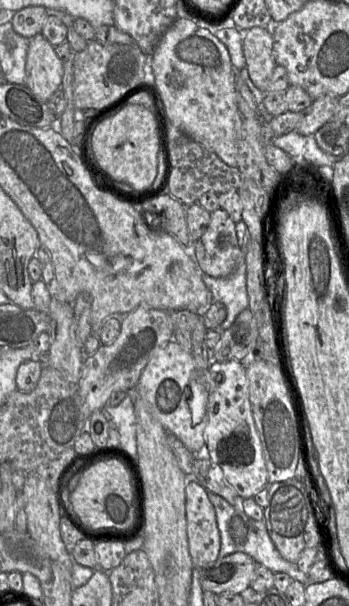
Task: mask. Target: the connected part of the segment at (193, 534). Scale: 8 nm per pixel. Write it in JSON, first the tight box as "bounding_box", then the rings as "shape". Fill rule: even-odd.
{"bounding_box":[186,481,220,569],"shape":[[[197,481],[187,483],[186,521],[189,553],[195,569],[202,569],[219,558],[220,533],[215,510],[207,490]]]}

